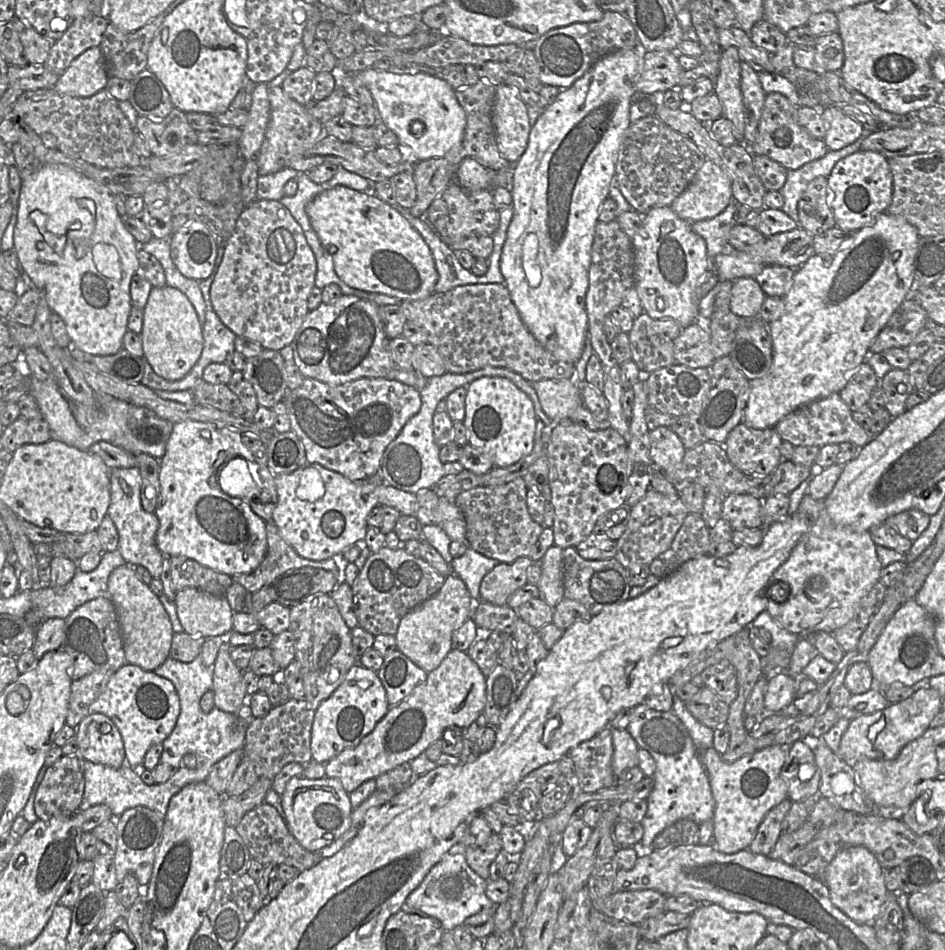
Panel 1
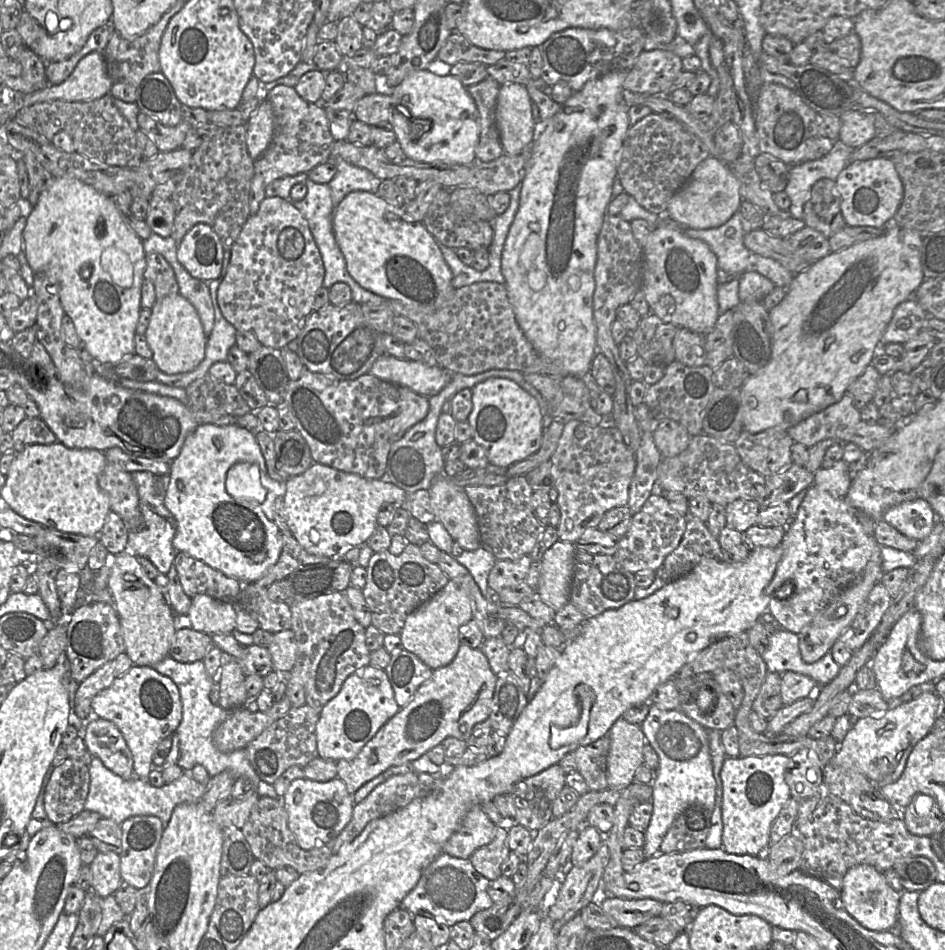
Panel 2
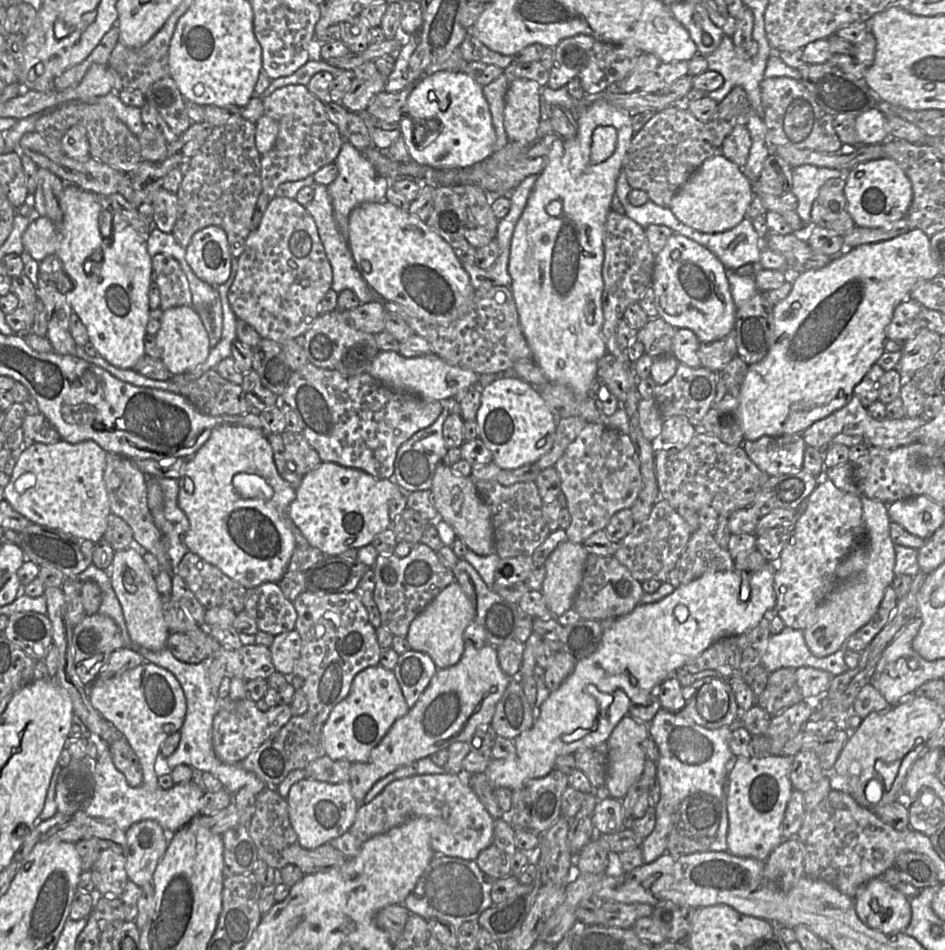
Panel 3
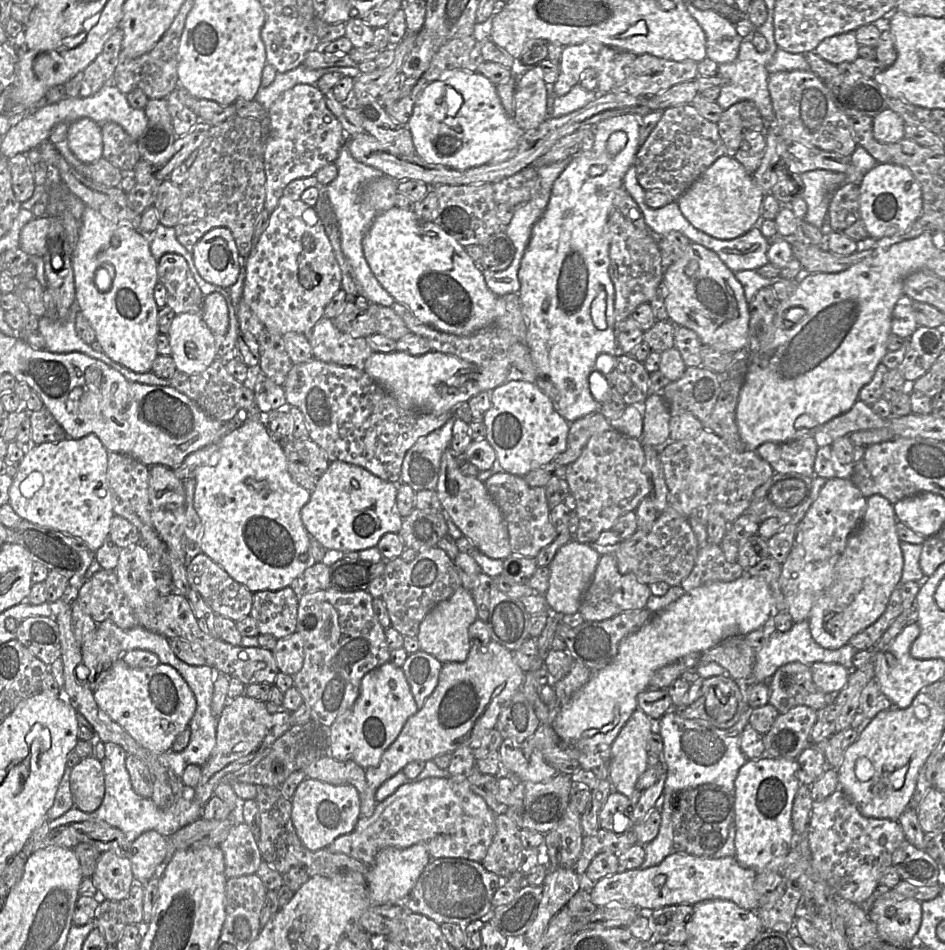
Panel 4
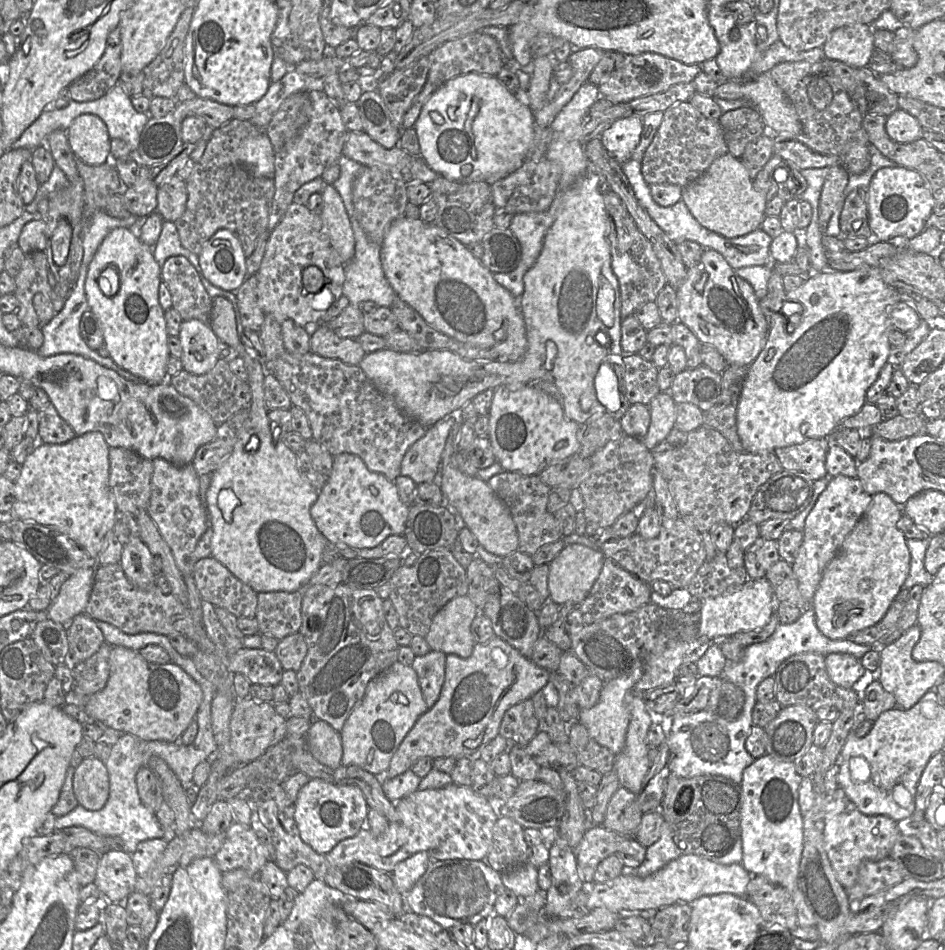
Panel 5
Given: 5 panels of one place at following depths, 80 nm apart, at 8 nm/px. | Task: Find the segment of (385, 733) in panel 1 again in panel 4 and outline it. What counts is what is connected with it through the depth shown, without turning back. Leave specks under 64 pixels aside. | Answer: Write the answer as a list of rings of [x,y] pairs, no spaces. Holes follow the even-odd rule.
[[[492,640],[487,646],[471,645],[463,662],[443,663],[432,694],[406,721],[395,741],[381,756],[379,764],[365,769],[366,788],[359,792],[360,816],[373,814],[378,803],[375,800],[377,788],[408,763],[452,754],[462,746],[474,749],[482,736],[495,728],[503,703],[520,690],[524,675],[525,672],[514,661],[512,651]]]

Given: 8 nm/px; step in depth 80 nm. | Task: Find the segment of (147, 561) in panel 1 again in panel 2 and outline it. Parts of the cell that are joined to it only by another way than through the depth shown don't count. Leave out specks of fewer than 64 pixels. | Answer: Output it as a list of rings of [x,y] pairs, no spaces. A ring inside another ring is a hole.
[[[136,471],[131,473],[131,475],[138,490],[139,507],[144,526],[140,530],[128,532],[128,542],[125,550],[136,557],[149,559],[156,566],[159,573],[166,575],[178,553],[172,545],[176,534],[176,522],[173,515],[164,505],[166,477],[157,476],[147,471]],[[158,481],[162,482],[162,493],[158,491]]]

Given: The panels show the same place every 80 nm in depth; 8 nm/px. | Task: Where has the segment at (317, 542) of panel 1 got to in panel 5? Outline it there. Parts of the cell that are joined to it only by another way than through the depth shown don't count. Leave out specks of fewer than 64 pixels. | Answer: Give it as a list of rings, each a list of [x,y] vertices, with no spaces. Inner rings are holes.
[[[344,452],[334,456],[331,474],[318,492],[310,515],[319,532],[337,549],[364,549],[379,546],[390,535],[403,535],[408,511],[393,481],[370,471],[359,456]]]

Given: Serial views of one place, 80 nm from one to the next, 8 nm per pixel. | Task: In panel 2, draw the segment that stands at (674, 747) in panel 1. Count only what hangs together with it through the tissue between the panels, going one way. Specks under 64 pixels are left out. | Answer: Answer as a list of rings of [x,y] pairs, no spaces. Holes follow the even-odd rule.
[[[652,705],[645,720],[640,725],[646,743],[650,744],[659,757],[659,765],[654,772],[652,782],[651,803],[652,816],[648,827],[644,831],[645,843],[642,847],[645,858],[657,855],[661,842],[676,816],[687,806],[700,803],[714,809],[716,797],[716,780],[713,773],[713,765],[710,755],[709,732],[702,725],[684,715],[681,710],[662,710]]]

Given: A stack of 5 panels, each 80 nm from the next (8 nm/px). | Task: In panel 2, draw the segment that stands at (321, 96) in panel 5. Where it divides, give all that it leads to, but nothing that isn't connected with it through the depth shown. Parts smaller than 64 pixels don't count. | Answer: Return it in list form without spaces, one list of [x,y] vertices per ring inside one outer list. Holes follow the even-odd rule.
[[[278,85],[266,94],[274,114],[273,137],[268,148],[254,160],[254,175],[251,180],[249,207],[255,215],[260,203],[266,198],[265,188],[276,179],[308,173],[316,166],[329,162],[335,142],[321,104],[305,101],[294,87]]]

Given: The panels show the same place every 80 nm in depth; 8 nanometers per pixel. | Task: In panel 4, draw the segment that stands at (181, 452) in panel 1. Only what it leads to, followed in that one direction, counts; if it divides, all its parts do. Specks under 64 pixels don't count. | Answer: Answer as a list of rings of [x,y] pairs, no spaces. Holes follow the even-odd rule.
[[[255,409],[244,415],[239,427],[219,439],[218,450],[208,465],[195,469],[193,507],[202,525],[201,552],[252,593],[275,591],[289,587],[307,568],[319,563],[310,554],[310,535],[300,517],[301,508],[310,498],[310,491],[292,479],[283,448],[269,436],[261,414]],[[248,479],[263,483],[265,489],[253,489],[247,485]]]

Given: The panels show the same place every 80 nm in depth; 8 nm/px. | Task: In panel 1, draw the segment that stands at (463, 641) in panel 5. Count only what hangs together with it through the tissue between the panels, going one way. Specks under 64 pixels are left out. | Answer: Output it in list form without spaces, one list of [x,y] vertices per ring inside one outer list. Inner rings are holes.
[[[455,574],[445,577],[441,589],[432,597],[409,611],[400,621],[395,639],[397,650],[407,656],[415,665],[429,673],[435,670],[452,650],[452,634],[466,620],[472,619],[476,599],[470,595],[465,583]]]

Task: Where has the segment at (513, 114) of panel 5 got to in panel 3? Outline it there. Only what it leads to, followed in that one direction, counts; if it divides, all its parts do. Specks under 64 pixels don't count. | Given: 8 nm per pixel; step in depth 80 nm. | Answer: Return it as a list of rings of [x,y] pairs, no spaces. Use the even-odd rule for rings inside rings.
[[[461,71],[422,76],[410,93],[399,122],[411,161],[433,168],[463,169],[495,152],[496,133],[483,86]]]

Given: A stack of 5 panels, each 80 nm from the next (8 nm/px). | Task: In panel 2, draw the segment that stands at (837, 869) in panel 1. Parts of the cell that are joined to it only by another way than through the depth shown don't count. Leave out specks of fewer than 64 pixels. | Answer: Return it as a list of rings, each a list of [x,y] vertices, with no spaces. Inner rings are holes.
[[[871,865],[851,867],[842,880],[840,889],[844,909],[863,927],[873,931],[890,931],[898,923],[901,893],[889,886],[884,873]]]

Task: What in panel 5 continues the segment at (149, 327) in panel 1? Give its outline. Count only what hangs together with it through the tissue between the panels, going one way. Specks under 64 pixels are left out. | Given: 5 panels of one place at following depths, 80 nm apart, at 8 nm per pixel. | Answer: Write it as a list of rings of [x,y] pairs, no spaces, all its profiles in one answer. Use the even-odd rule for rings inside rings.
[[[196,319],[181,323],[178,339],[183,370],[194,375],[209,372],[221,358],[220,340],[208,324]]]

